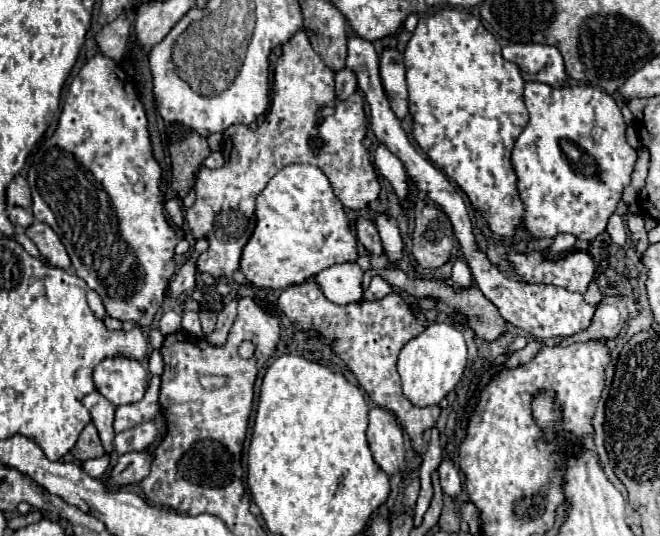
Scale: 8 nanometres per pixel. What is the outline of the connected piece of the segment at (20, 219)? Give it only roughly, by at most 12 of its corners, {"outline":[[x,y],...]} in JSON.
{"outline":[[8,207],[12,225],[30,227],[32,213],[22,207]]}

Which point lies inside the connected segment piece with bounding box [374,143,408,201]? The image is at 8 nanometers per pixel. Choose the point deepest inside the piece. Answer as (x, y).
(388, 164)

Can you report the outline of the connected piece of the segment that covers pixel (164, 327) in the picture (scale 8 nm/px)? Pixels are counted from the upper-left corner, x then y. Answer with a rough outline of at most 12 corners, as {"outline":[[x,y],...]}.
{"outline":[[164,311],[158,329],[162,335],[180,329],[180,313]]}

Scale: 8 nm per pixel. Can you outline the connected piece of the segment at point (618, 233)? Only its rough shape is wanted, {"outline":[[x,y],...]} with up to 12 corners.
{"outline":[[618,213],[608,221],[606,233],[614,245],[626,243],[624,217]]}

